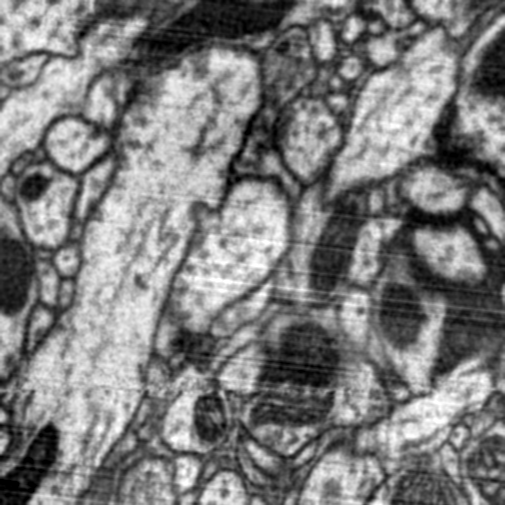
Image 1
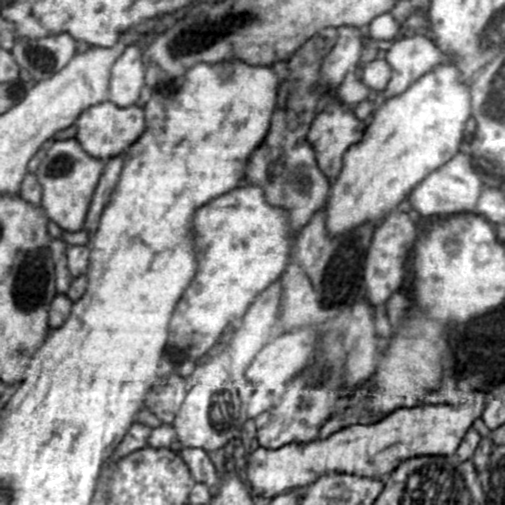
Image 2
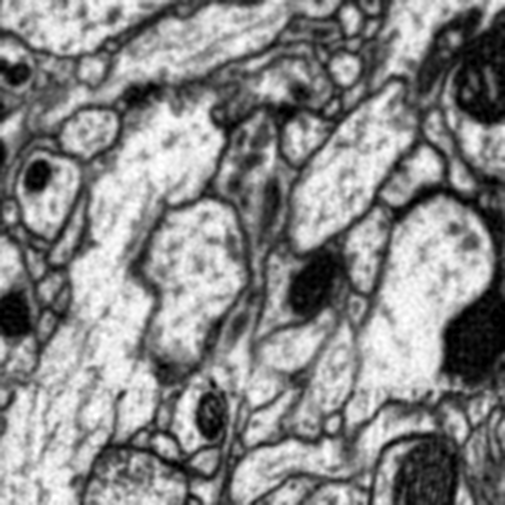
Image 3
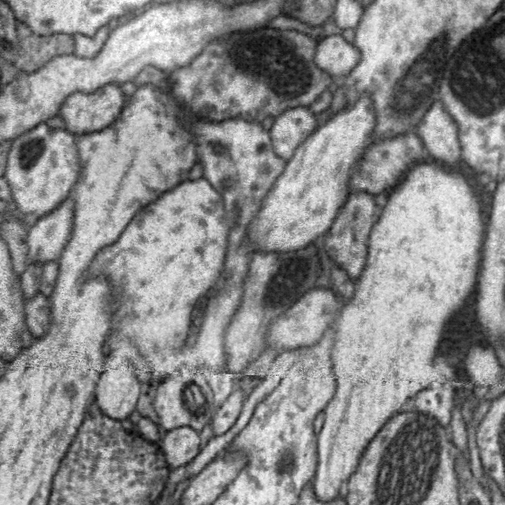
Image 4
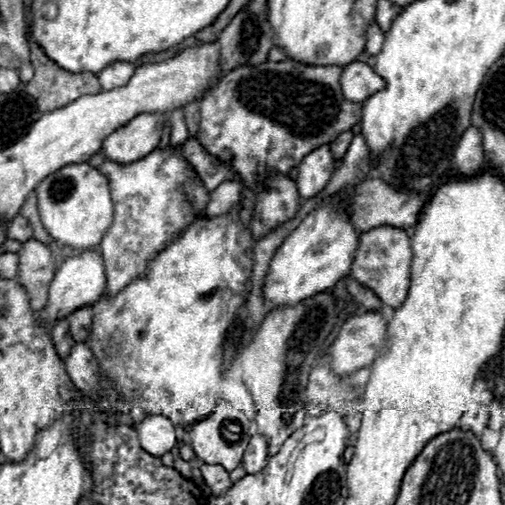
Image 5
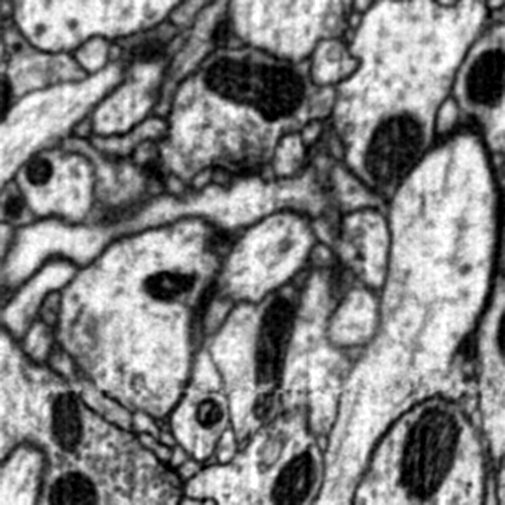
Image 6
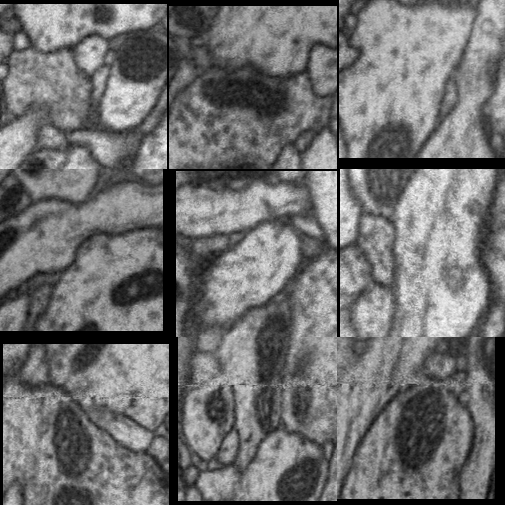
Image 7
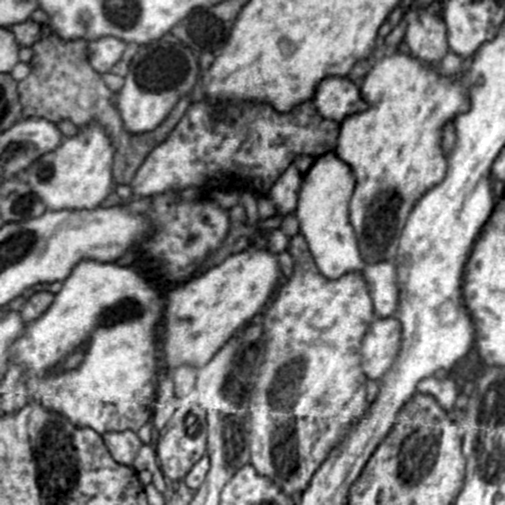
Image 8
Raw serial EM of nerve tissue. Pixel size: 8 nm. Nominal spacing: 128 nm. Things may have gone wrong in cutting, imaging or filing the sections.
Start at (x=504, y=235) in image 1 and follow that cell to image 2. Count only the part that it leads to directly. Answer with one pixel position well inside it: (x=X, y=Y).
(x=492, y=205)

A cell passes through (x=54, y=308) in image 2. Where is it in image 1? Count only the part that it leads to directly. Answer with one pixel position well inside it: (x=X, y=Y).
(x=42, y=320)

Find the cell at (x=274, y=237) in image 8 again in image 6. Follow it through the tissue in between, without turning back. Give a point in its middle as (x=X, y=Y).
(x=364, y=244)

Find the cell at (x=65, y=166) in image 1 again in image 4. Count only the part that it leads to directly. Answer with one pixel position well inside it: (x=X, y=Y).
(x=84, y=113)

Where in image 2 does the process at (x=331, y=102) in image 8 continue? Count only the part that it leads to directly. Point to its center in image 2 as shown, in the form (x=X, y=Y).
(x=376, y=74)

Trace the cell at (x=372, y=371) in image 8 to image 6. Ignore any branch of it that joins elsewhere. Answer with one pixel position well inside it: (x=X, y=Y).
(x=356, y=320)

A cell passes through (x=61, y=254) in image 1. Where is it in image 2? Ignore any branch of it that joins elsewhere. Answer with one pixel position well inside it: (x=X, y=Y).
(x=78, y=255)

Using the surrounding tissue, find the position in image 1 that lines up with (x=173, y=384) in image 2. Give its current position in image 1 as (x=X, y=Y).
(x=161, y=391)

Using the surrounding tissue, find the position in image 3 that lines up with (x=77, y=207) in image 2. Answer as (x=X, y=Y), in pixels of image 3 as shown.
(x=56, y=219)

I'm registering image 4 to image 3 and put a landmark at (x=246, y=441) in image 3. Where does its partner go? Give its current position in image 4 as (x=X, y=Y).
(x=228, y=425)

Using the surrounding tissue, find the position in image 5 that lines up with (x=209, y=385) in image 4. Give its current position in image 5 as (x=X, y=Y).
(x=247, y=421)

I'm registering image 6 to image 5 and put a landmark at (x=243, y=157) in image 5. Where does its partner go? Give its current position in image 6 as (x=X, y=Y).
(x=220, y=138)

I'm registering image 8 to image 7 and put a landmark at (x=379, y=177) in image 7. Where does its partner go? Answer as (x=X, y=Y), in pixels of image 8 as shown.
(x=380, y=207)

